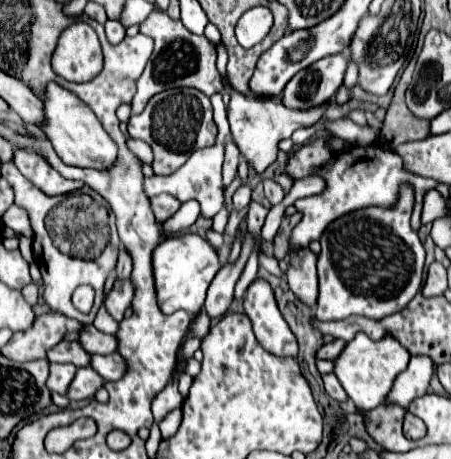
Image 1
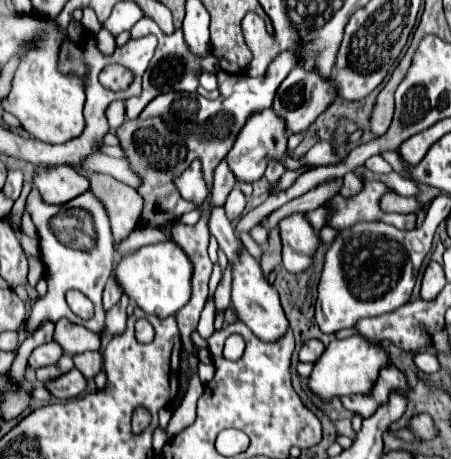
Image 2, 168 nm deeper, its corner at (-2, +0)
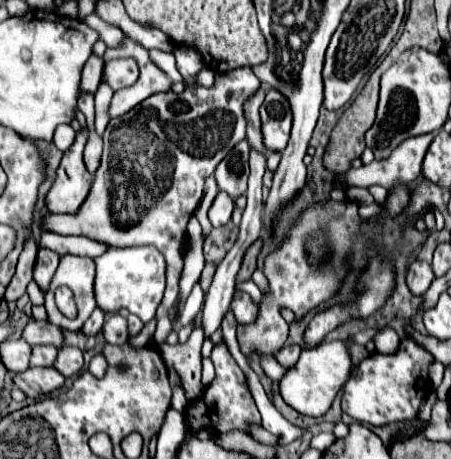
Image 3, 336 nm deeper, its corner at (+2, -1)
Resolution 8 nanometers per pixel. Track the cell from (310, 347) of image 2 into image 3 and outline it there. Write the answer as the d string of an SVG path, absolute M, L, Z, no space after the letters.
M284 346L282 350L278 350L278 352L274 354L274 358L276 358L276 362L282 364L284 368L290 368L292 364L296 364L296 358L300 356L300 352L302 352L300 346Z

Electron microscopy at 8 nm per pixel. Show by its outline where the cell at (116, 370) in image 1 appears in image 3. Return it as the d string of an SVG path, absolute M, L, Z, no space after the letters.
M62 346L58 350L58 356L52 364L52 368L56 368L64 378L68 376L76 376L84 366L84 358L82 358L82 350L72 348L72 346Z

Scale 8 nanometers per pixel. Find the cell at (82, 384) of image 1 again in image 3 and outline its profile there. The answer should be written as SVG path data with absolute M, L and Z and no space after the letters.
M28 368L26 372L20 372L16 376L12 376L14 384L26 394L26 398L42 398L44 394L62 388L64 384L64 376L56 374L56 370L52 368Z

